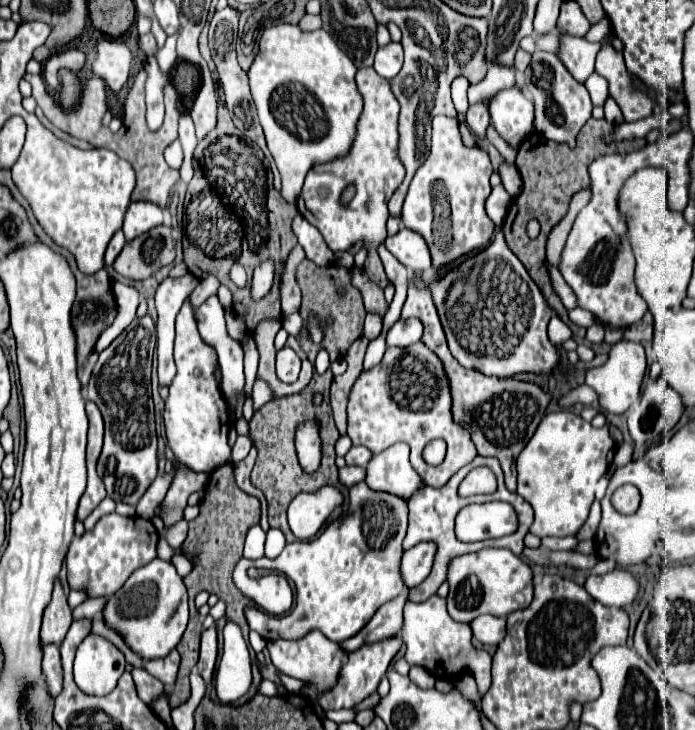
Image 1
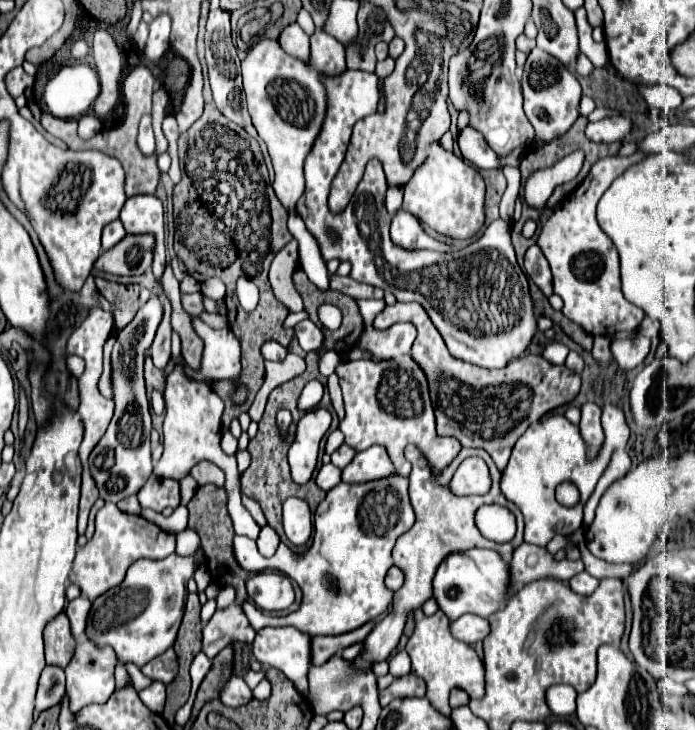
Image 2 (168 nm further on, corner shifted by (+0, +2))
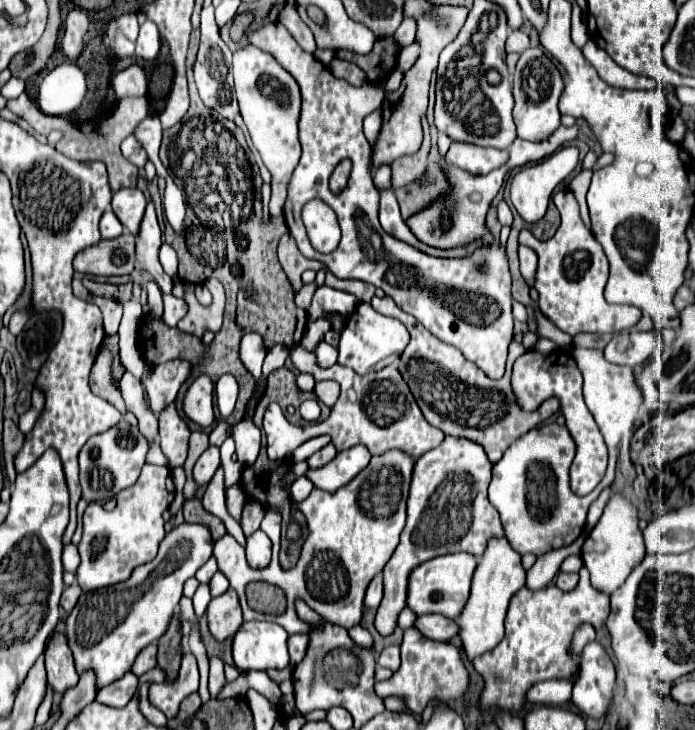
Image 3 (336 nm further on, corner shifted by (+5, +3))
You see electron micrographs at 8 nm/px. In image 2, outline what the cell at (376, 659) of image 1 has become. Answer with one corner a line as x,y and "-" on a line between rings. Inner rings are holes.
406,446
406,458
410,458
412,462
412,474
410,474
410,500
412,500
412,508
416,512
416,522
414,526
404,532
394,550
392,550
392,558
394,558
394,566
398,566
402,572
404,572
404,584
402,588
394,594
392,598
392,610
382,618
382,622
378,622
374,626
374,630
368,634
368,638
364,640
366,644
366,650
362,656
358,656
354,662
360,666
360,668
372,668
374,662
378,660
386,660
390,656
390,652
396,648
402,632
404,632
404,626
406,626
406,620
408,620
408,614
418,610
430,596
432,596
432,578
434,578
434,572
438,568
438,564
452,552
456,550
470,550
470,548
490,548
490,550
496,550
498,554
502,554
504,560
510,560
514,548
518,548
524,540
522,540
522,532
524,532
524,520
518,516
516,520
516,536
506,542
506,544
498,544
498,542
492,542
492,540
486,540
480,530
476,528
476,522
474,522
474,514
476,510
482,506
482,504
502,504
502,506
514,506
512,502
508,502
506,498
502,498
502,492
500,492
500,472
498,468
494,466
490,454
486,450
480,450
480,448
462,448
460,454
454,458
454,462
450,462
450,466
446,466
440,474
432,474
430,470
430,464
428,460
424,458
424,454
420,454
420,450
416,446
-
468,456
480,456
490,472
492,472
492,490
484,496
454,496
448,488
448,482
452,480
454,476
454,470
458,468
458,464
468,458

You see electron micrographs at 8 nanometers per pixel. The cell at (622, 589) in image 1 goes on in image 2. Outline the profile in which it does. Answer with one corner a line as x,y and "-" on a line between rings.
582,572
582,574
576,574
574,578
570,578
568,586
570,586
576,594
584,594
584,596
588,596
588,594
592,594
592,592
596,590
598,580
596,580
594,576
590,576
588,572

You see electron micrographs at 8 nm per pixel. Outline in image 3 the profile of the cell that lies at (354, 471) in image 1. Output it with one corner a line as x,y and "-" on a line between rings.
301,475
301,477
291,485
291,493
293,493
293,497
295,497
297,503
301,503
305,497
309,497
311,491
313,491
313,483
311,483
305,475

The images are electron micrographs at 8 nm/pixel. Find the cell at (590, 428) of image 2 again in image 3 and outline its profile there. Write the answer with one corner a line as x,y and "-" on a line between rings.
555,349
551,355
541,355
535,351
527,351
523,357
519,357
513,365
513,391
521,407
525,409
535,409
539,401
545,401
549,397
559,397
561,401
561,411
567,419
567,429
577,445
577,455
571,465
571,489
577,495
587,495
595,489
595,485
601,481
605,467
607,467
607,445
603,441
603,435
587,409
583,401
583,377
581,371
577,369
577,363
573,355
565,349

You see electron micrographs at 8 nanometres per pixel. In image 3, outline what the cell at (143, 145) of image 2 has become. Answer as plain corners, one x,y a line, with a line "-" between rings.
129,135
129,137
121,143
121,151
123,151
123,155
125,155
127,161
131,161
133,165
137,165
137,167
141,169
141,167
145,167
145,163
147,163
147,153
145,153
143,145
141,145
139,141
135,141
135,139
137,139
135,135

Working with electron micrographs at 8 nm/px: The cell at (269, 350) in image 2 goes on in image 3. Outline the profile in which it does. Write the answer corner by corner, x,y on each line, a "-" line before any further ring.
245,333
245,337
241,339
241,351
239,351
239,355
241,355
243,365
251,371
251,375
257,381
263,381
261,367
263,367
265,355
267,355
267,347
263,343
263,337
257,335
257,333

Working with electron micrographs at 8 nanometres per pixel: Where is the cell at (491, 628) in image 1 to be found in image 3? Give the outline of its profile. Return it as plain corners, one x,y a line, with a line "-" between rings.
421,615
415,623
415,627
429,639
435,641
451,641
459,635
459,625
455,619
449,619
445,615

